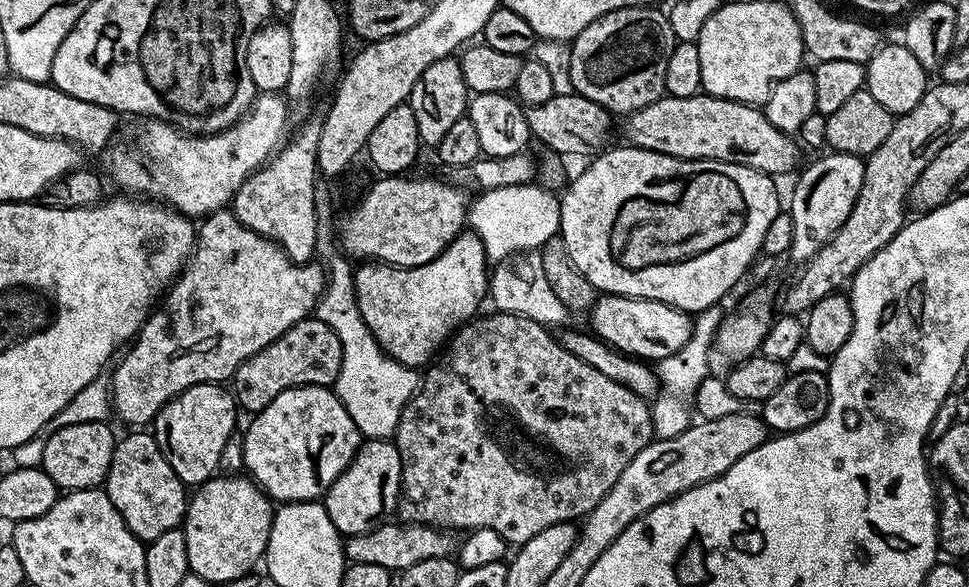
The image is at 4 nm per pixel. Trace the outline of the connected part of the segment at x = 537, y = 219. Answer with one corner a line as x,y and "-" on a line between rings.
539,183
522,186
502,186
498,190
480,192
468,209
467,227
484,241
489,261
499,262
517,252
544,247
560,231
560,196

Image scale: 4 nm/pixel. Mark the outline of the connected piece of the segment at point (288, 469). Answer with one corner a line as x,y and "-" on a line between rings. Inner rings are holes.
307,384
304,388
291,388
270,406
251,417
244,433
244,466
247,475
256,481
262,491
273,501
289,504
303,500
319,501
334,481
346,470
346,466
360,449
362,437
354,426
354,418
346,410
346,406
337,398
335,391
328,386

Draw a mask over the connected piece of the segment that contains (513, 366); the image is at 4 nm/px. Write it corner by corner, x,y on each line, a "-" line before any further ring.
496,310
492,314
493,316
477,315
456,329
442,355
423,373
415,396
402,410
394,437
402,462
398,516
401,521
409,524
428,524
431,528
445,530
493,528
498,530
498,534
502,534
502,538
508,541
509,545
519,546
534,538
534,534
542,534
542,530
550,526
579,521
592,512
594,506
598,506
598,502
606,498
606,494
610,494
610,486
618,482
622,470
626,470
626,466
634,462
636,455
647,444
652,443
652,410
647,399
632,393
626,386
614,382
614,379
608,378
594,366
575,357
560,344
555,335
551,336
553,333
543,324
514,312

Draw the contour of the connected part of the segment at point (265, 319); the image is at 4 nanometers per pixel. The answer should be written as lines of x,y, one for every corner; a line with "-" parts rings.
231,210
208,213
199,221
191,258
166,293
168,304
161,303
153,311
130,347
119,357
120,365
111,369
112,412
132,424
128,426
148,426
155,421
163,404
190,386
231,381
246,358
258,354
258,350
286,334
290,326
315,313
325,279
321,265
319,268
316,262
295,264
274,241
242,226

